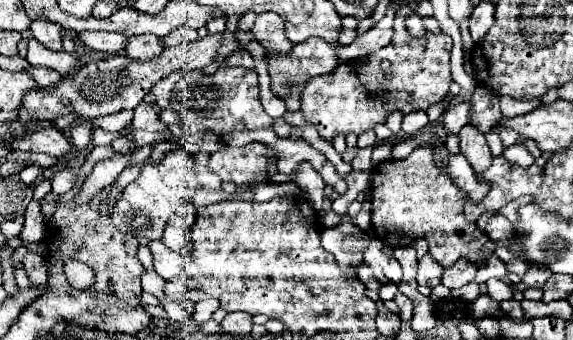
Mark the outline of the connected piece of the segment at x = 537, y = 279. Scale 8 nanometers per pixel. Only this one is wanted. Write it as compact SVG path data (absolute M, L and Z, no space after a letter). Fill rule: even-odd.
M529 267L529 271L525 273L521 285L513 285L513 289L527 289L527 287L537 287L537 289L543 289L545 281L551 277L553 273L547 269L547 267Z

